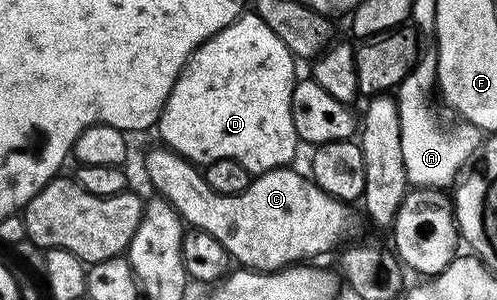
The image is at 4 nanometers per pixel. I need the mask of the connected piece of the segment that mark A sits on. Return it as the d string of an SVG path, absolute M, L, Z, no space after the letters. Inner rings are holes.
M424 52L397 87L401 115L401 155L408 182L415 187L443 187L439 185L446 181L454 182L460 176L459 168L471 156L474 158L481 149L481 131L475 125L465 120L451 126L439 122L439 117L431 106L431 92L434 94L436 89L437 57L434 52Z

